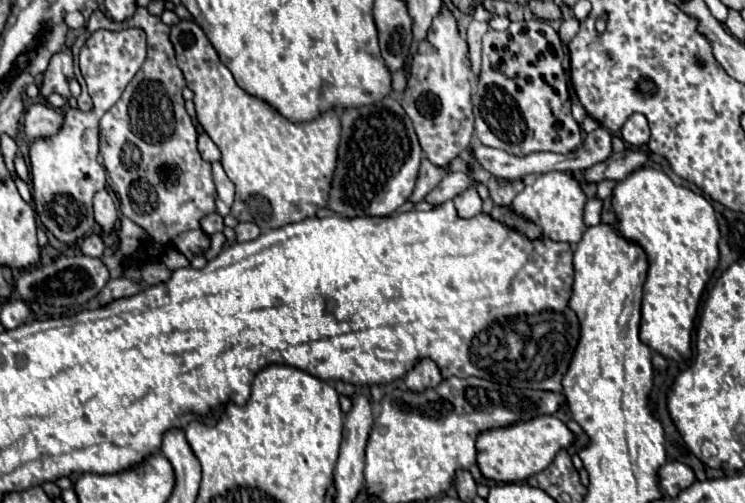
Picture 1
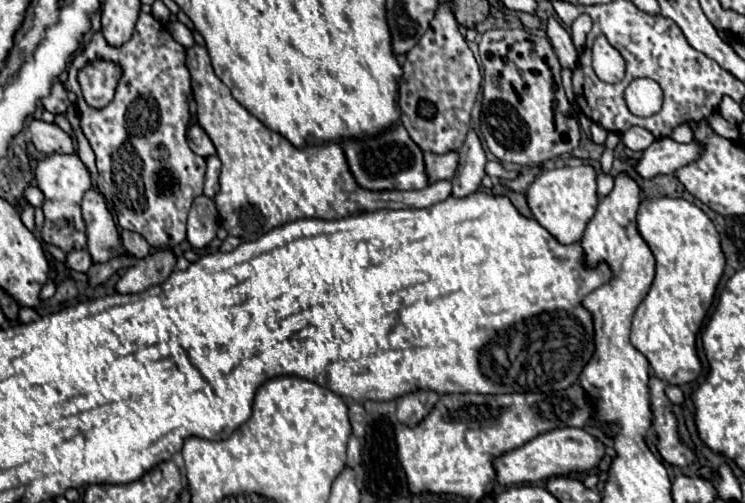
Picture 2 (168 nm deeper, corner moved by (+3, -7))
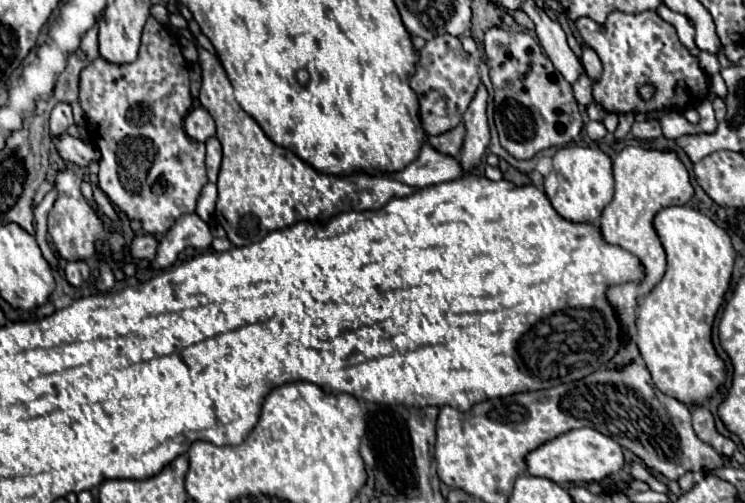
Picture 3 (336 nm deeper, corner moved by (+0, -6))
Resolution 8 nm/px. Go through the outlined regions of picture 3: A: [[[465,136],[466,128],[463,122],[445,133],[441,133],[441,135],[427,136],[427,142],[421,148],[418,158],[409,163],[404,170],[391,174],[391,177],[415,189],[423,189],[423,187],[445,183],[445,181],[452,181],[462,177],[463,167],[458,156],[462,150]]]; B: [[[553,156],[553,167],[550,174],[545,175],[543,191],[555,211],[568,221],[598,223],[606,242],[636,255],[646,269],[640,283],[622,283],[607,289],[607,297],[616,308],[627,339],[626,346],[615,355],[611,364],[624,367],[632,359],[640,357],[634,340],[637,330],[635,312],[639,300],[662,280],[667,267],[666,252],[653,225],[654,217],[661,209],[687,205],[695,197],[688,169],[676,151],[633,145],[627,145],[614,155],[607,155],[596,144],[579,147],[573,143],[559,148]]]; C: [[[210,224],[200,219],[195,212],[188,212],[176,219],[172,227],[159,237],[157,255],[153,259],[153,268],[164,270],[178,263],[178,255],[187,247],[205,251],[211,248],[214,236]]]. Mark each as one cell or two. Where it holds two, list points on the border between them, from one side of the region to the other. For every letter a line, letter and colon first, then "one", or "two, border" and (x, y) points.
A: two, border (427, 142), (441, 152), (457, 157)
B: two, border (612, 155), (613, 194), (602, 209), (598, 222)
C: one

